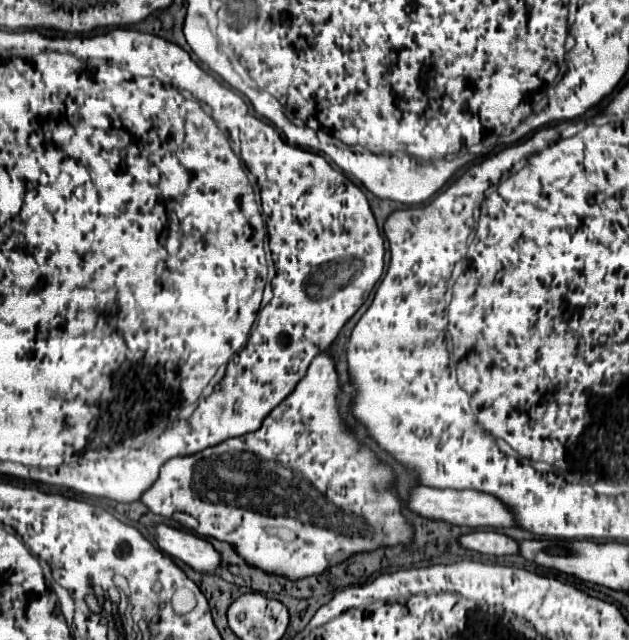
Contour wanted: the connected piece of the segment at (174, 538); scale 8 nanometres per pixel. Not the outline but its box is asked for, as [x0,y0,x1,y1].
[156,524,222,574]

